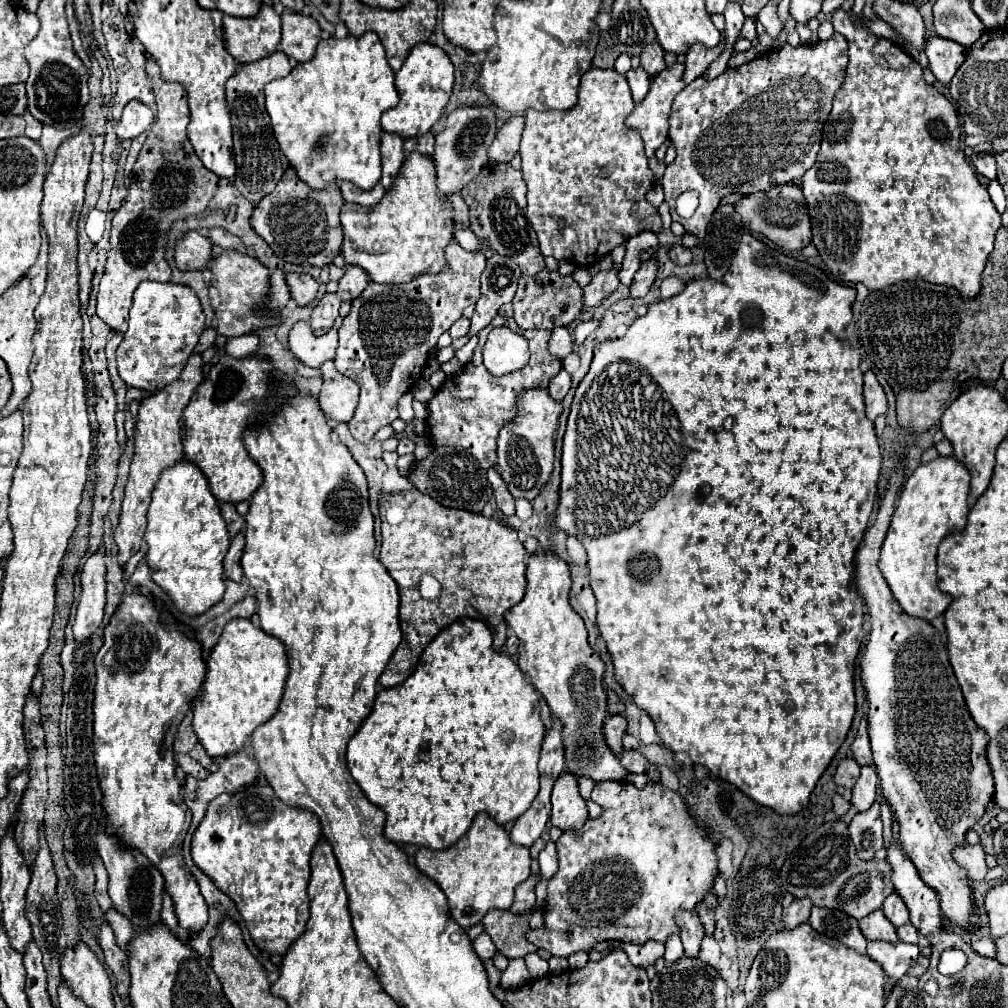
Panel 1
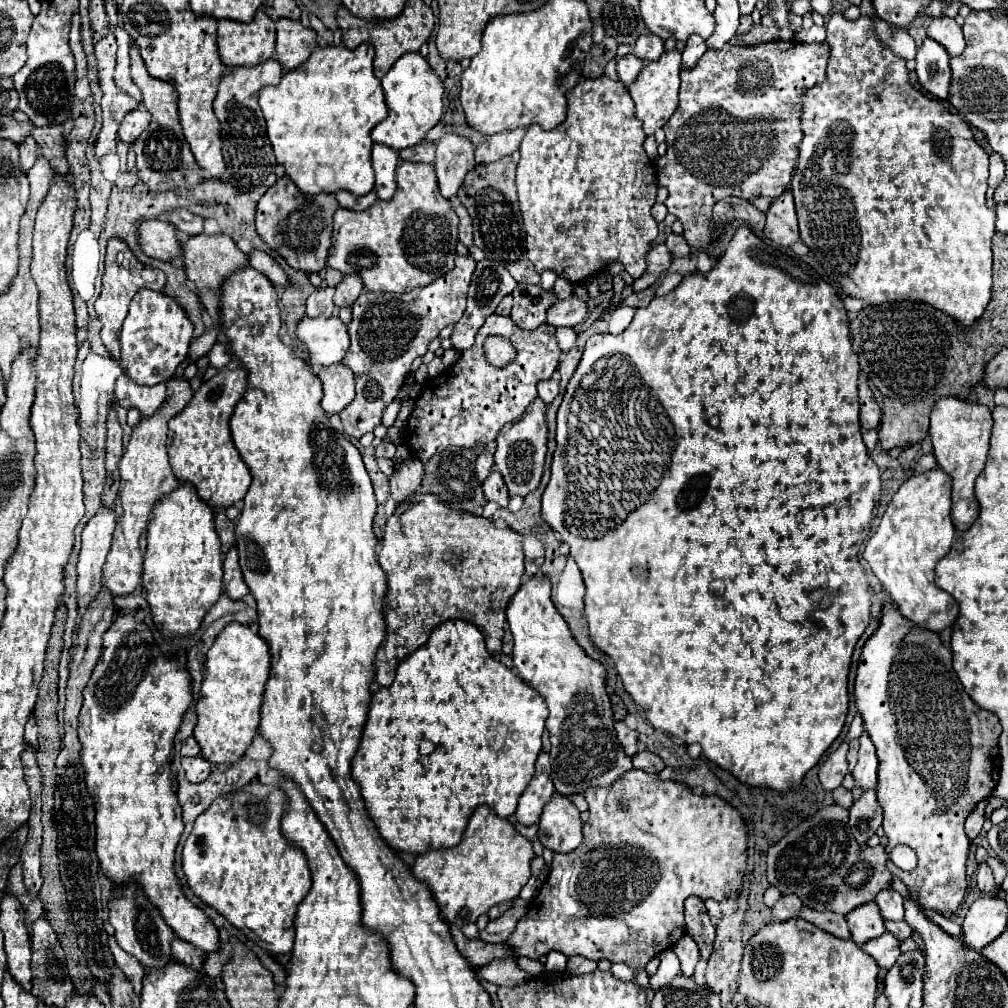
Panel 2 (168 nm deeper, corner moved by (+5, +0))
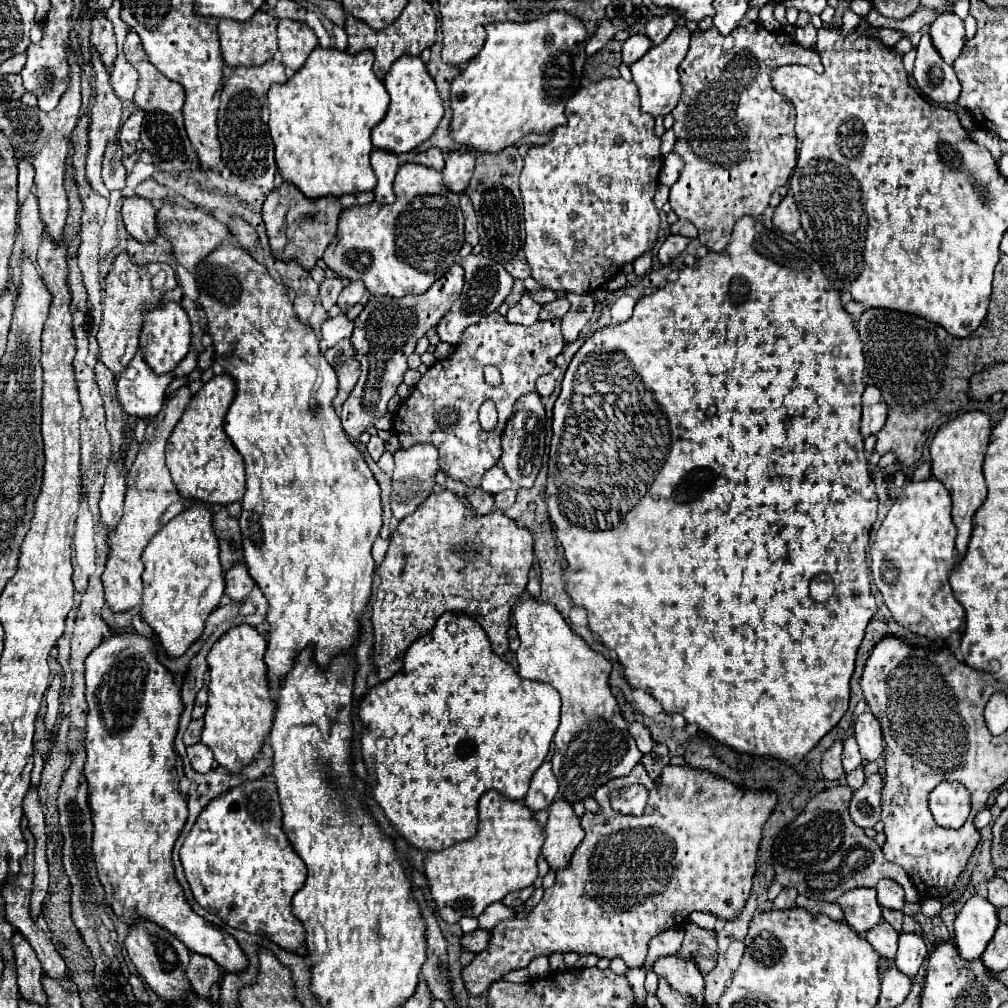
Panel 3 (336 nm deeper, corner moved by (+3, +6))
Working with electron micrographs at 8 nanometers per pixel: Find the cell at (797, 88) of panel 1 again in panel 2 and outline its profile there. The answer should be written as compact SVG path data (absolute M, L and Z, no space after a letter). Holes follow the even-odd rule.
M772 40L754 46L732 46L726 42L720 50L706 50L694 68L680 70L680 104L664 124L668 150L656 160L656 168L658 184L670 190L666 208L684 224L684 238L692 248L706 248L714 242L712 208L718 200L728 196L744 200L758 196L778 198L786 192L798 162L798 144L802 142L798 96L824 80L828 56L826 44Z

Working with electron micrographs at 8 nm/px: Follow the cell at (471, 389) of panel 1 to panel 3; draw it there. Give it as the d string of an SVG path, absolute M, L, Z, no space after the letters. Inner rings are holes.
M492 312L478 324L468 326L454 352L428 368L412 388L412 394L398 408L394 432L400 438L402 448L432 444L440 454L440 470L468 486L480 486L480 478L500 458L500 436L516 400L534 390L534 380L538 376L552 372L556 366L554 360L562 348L564 338L560 334L560 320L538 320L534 326L522 326L510 324L504 316ZM488 364L496 366L502 374L498 386L490 386L484 380L482 370ZM484 400L494 400L498 408L498 426L492 432L484 432L478 424L478 408Z

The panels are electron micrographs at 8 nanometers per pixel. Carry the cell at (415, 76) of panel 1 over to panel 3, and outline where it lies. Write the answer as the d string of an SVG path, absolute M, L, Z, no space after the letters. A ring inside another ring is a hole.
M420 56L398 58L384 78L384 86L390 94L390 108L382 122L372 130L374 148L390 152L408 152L420 146L436 130L438 122L444 116L444 102L436 90L432 76L426 70L426 64Z

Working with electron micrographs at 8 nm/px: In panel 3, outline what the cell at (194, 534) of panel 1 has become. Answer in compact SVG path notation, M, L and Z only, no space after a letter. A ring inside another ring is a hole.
M186 502L184 510L148 542L142 562L144 594L140 614L160 638L166 654L170 658L182 656L200 638L206 618L224 594L224 570L218 560L212 512L202 502Z

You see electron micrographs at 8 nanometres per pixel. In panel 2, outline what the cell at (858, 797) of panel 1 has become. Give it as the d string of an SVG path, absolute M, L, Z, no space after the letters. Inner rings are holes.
M864 730L860 736L860 750L858 750L858 764L852 770L852 776L856 780L856 786L862 790L876 788L876 772L878 772L878 758L876 758L876 748Z

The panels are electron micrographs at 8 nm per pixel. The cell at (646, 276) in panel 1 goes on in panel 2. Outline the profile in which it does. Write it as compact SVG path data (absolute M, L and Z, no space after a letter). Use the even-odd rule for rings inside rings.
M656 244L656 246L648 252L646 260L648 260L648 270L646 270L644 276L638 278L638 280L634 282L634 286L632 286L636 292L646 290L648 286L652 286L652 284L670 268L670 264L672 264L672 254L670 254L670 250L666 248L666 244Z

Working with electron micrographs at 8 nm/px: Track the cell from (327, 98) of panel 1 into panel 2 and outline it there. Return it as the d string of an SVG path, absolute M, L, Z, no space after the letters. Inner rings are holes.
M368 44L348 50L346 46L326 46L316 48L306 64L296 70L290 70L282 76L280 84L266 86L260 92L260 108L268 124L268 138L274 148L276 162L286 168L286 174L294 180L302 194L336 194L348 190L354 196L362 196L374 190L374 170L370 160L372 150L372 128L388 116L384 90L380 80L372 70L374 48Z

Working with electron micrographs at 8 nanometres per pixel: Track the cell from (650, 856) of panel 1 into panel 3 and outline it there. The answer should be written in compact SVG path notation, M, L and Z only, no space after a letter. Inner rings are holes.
M636 764L636 768L632 770L632 774L628 778L614 778L612 782L606 782L604 786L600 786L594 796L592 796L598 804L600 804L600 810L596 814L592 812L586 812L582 816L582 828L586 832L586 838L580 842L580 846L574 850L572 854L572 860L570 860L570 866L566 866L564 870L558 870L556 872L556 882L552 888L544 890L544 896L542 900L538 902L538 906L526 916L526 918L512 918L508 922L498 922L492 930L492 938L490 938L490 944L484 952L476 954L476 958L472 960L472 964L468 964L464 970L462 970L462 978L464 978L464 984L466 984L466 990L474 996L478 994L484 994L492 982L500 980L506 972L510 970L516 970L516 968L526 968L530 964L532 958L536 956L548 956L552 952L576 952L576 954L596 954L598 958L622 958L626 962L628 968L640 968L644 966L644 958L646 958L646 950L648 950L648 942L666 932L668 928L676 928L676 926L682 926L682 922L686 922L686 918L696 912L696 910L702 910L702 912L712 912L724 920L732 920L736 918L738 910L746 904L748 896L750 896L750 886L752 886L752 876L756 872L756 856L758 856L758 846L760 846L760 840L762 840L762 826L764 822L768 820L770 812L774 810L776 806L776 794L774 792L762 792L762 790L756 790L756 792L750 792L750 790L742 790L738 786L734 786L732 782L724 780L724 778L718 778L710 772L700 772L700 770L694 770L694 768L686 768L686 766L666 766L662 770L662 776L660 776L660 784L656 784L646 768L642 764ZM630 784L644 784L644 788L648 790L650 798L648 798L648 806L644 810L642 816L626 816L626 814L620 814L616 810L612 810L610 806L610 792L614 788L624 788L624 786L630 786Z

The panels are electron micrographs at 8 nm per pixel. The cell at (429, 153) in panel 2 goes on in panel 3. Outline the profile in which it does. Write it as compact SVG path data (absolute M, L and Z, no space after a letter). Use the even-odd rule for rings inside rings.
M428 148L426 152L416 152L414 162L442 170L444 168L444 152L440 148Z

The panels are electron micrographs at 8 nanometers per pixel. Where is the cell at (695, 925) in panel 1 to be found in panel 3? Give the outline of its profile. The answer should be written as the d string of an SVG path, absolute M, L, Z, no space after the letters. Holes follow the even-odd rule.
M666 956L654 964L654 972L658 978L664 978L672 988L692 998L698 998L704 988L704 978L692 958Z

